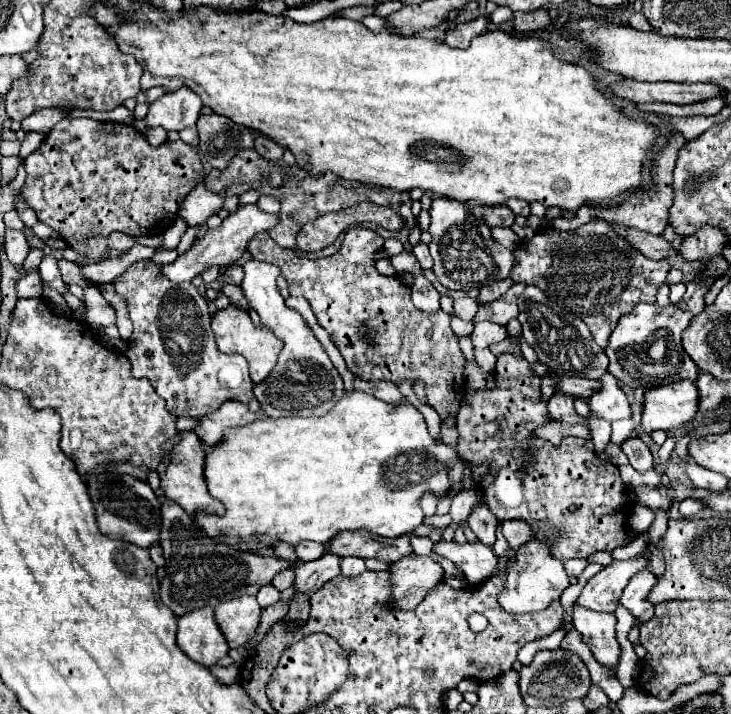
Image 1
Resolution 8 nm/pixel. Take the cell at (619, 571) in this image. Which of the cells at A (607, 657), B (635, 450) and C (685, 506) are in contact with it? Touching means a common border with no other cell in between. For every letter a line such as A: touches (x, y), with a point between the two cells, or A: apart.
A: touches (593, 609)
B: apart
C: apart

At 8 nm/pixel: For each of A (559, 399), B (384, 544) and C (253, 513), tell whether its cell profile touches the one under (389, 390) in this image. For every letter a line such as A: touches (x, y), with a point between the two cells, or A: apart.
A: apart
B: apart
C: touches (378, 397)

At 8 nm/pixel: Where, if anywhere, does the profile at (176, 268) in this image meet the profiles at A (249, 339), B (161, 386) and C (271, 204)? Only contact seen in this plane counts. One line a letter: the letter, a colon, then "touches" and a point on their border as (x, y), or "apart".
A: apart
B: touches (170, 279)
C: touches (265, 211)

